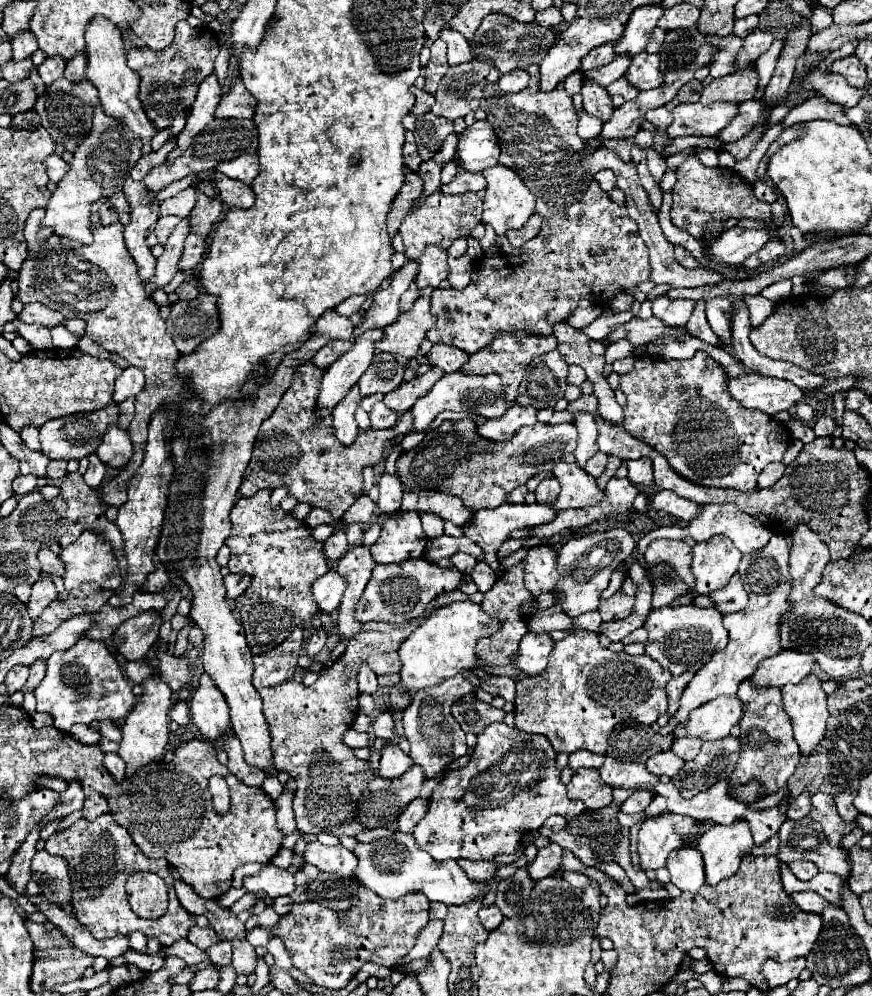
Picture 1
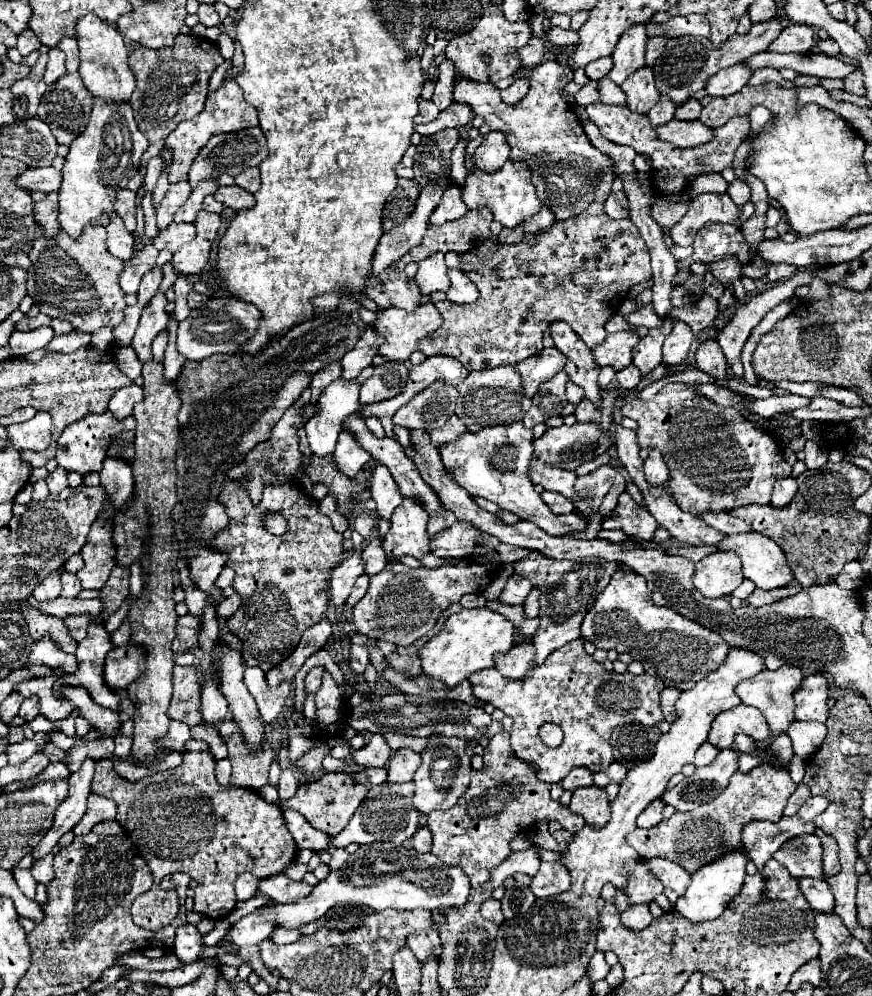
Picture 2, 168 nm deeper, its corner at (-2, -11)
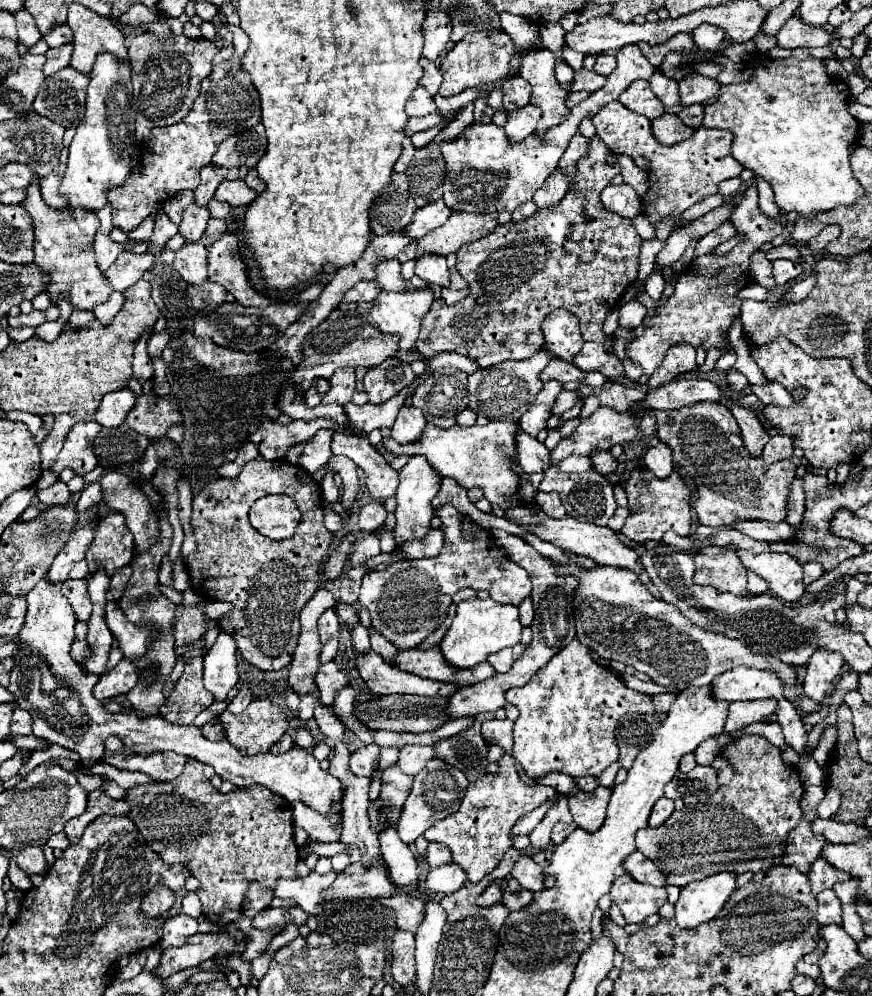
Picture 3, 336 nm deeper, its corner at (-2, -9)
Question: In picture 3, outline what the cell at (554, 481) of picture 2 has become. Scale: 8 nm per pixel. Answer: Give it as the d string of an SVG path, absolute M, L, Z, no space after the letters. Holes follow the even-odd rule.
M522 429L516 435L516 447L518 447L518 465L524 473L544 473L550 463L550 451L544 443L536 441L536 437L524 433Z

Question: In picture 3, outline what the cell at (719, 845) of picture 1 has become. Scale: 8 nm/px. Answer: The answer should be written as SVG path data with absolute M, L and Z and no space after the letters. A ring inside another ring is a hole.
M722 871L702 881L692 881L680 891L676 903L676 923L684 929L698 927L714 919L736 889L736 873Z

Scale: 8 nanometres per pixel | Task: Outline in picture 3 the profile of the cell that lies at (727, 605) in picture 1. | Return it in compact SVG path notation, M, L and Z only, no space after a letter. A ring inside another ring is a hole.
M750 573L750 575L748 575L748 591L754 593L754 595L766 593L766 591L768 591L768 583L766 583L762 577L756 577L754 573Z

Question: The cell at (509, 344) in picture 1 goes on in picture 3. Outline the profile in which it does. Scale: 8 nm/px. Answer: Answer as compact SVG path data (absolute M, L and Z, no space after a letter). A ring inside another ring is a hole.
M552 357L548 361L548 367L544 367L544 371L540 373L540 381L546 383L550 379L558 379L560 383L568 383L568 381L574 381L574 379L584 379L586 373L580 371L578 367L574 367L572 363L568 361L562 361L558 357Z

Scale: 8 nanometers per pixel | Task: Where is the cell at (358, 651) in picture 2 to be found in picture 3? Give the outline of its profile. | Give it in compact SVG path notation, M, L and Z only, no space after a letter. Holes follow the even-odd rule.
M338 601L336 611L338 611L338 617L342 619L342 623L346 623L348 631L352 633L352 631L354 631L354 627L356 627L356 623L358 623L358 613L356 613L356 609L354 609L352 605L346 605L346 603Z

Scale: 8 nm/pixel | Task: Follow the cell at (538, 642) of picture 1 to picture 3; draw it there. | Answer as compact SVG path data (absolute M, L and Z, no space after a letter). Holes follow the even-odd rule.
M522 643L514 645L514 647L506 647L504 651L498 651L498 653L490 655L490 657L488 657L488 663L490 663L498 673L506 673L506 671L512 669L512 663L524 653L524 649L526 649L526 647L524 647Z

